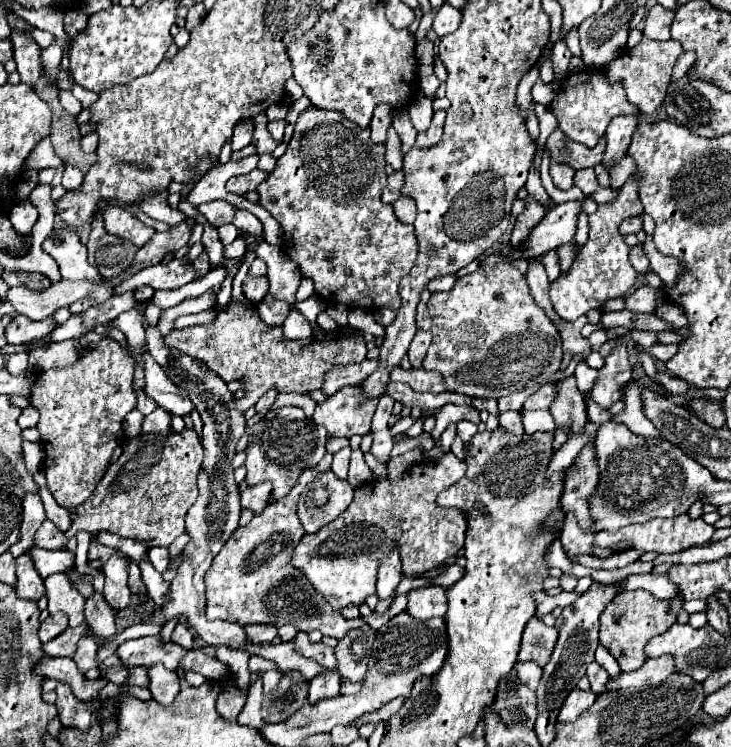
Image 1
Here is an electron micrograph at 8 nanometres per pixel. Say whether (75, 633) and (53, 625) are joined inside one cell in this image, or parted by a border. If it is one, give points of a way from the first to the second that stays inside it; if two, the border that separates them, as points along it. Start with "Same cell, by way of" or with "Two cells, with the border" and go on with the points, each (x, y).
Two cells, with the border (42, 642), (47, 642), (51, 641), (51, 639), (55, 639), (55, 637), (58, 637), (59, 633), (63, 633), (63, 631), (67, 629), (68, 626)

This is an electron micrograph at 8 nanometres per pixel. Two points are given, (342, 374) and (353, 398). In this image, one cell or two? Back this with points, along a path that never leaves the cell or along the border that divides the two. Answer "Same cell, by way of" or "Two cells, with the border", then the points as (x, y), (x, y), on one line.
Two cells, with the border (328, 396), (335, 394), (337, 391), (339, 391), (339, 389), (347, 387), (347, 385), (361, 385)

